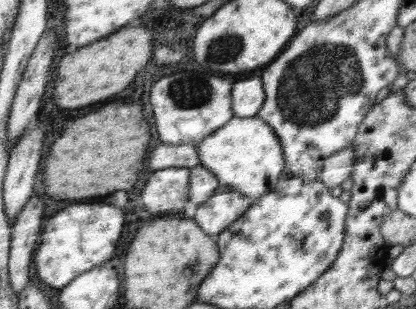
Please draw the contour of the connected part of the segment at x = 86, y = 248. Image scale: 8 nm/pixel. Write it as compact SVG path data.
M73 204L53 218L49 218L39 234L39 242L34 253L37 276L51 288L67 286L79 274L101 266L115 256L121 232L125 226L125 210L113 204Z

